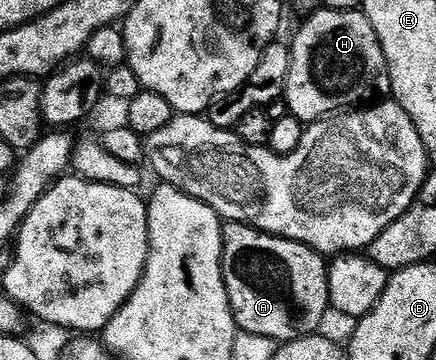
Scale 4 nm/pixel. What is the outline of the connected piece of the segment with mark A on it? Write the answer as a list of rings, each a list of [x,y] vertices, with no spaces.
[[[239,221],[228,222],[223,229],[221,270],[225,276],[229,306],[233,308],[233,318],[237,320],[238,330],[242,333],[267,335],[278,343],[312,337],[324,323],[325,312],[330,312],[326,258],[317,250],[301,245],[298,241],[288,241],[285,237],[262,233],[252,225],[242,225]]]

